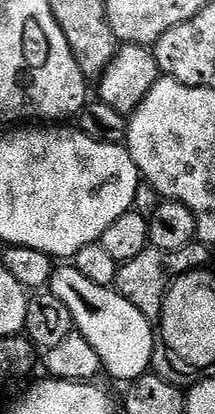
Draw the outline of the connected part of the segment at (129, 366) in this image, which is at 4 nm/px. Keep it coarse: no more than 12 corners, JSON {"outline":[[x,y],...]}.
{"outline":[[74,264],[52,269],[49,292],[97,352],[134,380],[157,346],[152,319]]}

